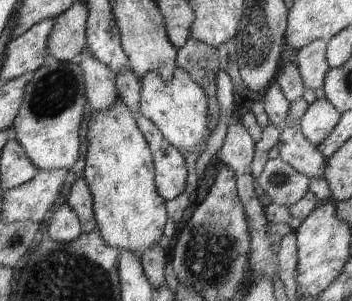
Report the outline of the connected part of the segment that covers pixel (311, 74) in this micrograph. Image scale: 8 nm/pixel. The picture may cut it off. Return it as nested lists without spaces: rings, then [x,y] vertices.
[[[327,40],[313,41],[310,45],[299,49],[295,65],[299,69],[305,88],[314,92],[323,89],[325,75],[330,67],[326,59]]]

